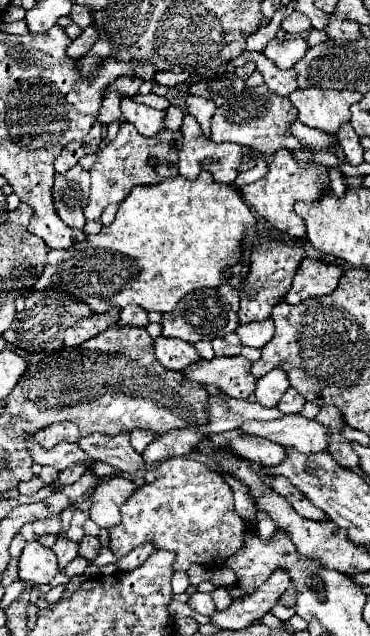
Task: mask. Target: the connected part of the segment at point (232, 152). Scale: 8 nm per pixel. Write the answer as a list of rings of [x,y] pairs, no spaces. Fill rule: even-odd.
[[[185,116],[183,120],[183,146],[181,146],[181,152],[179,152],[179,174],[185,176],[185,178],[197,178],[201,170],[207,170],[213,174],[215,182],[221,182],[221,184],[233,184],[237,174],[239,174],[239,166],[241,166],[241,160],[243,156],[251,156],[251,158],[261,158],[259,150],[255,148],[249,148],[249,146],[241,146],[241,144],[233,144],[233,142],[209,142],[209,138],[203,136],[203,130],[199,128],[197,120],[193,116]]]

